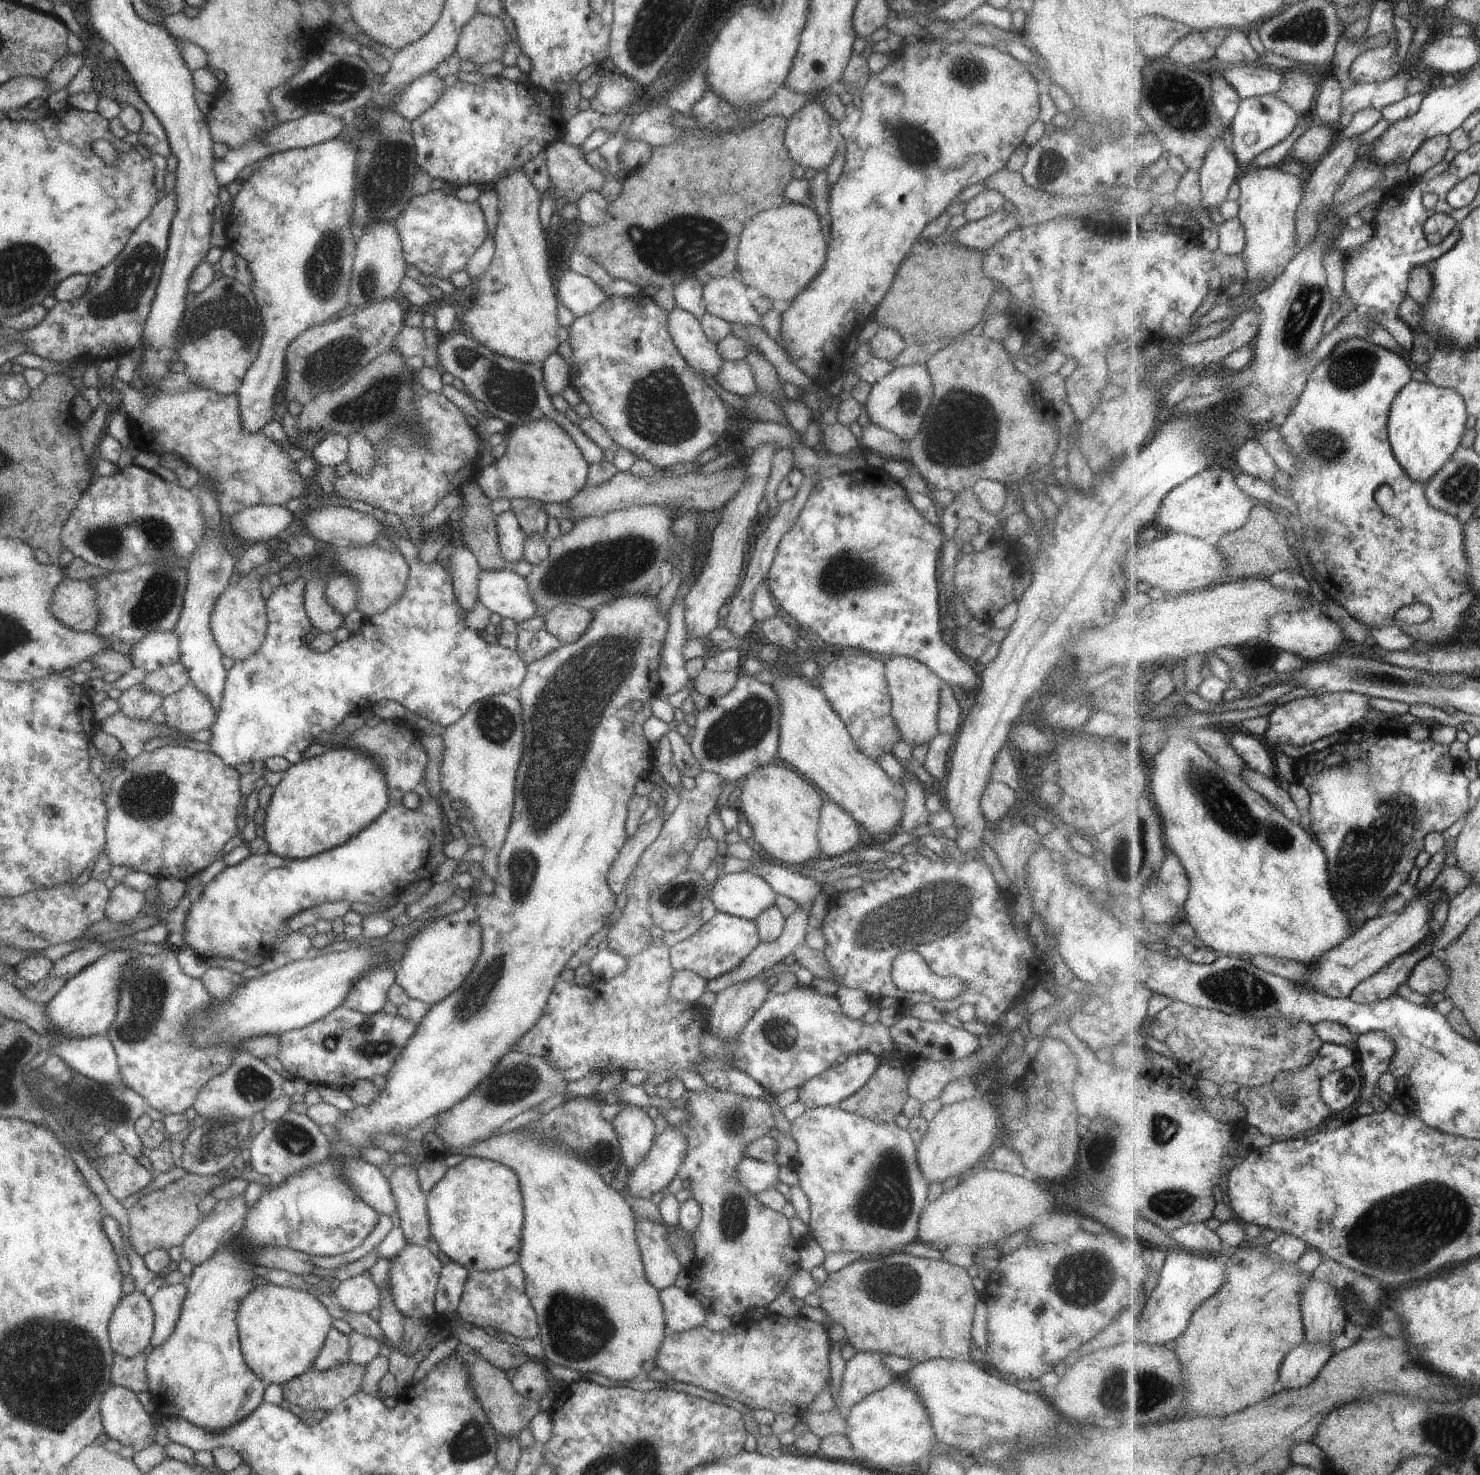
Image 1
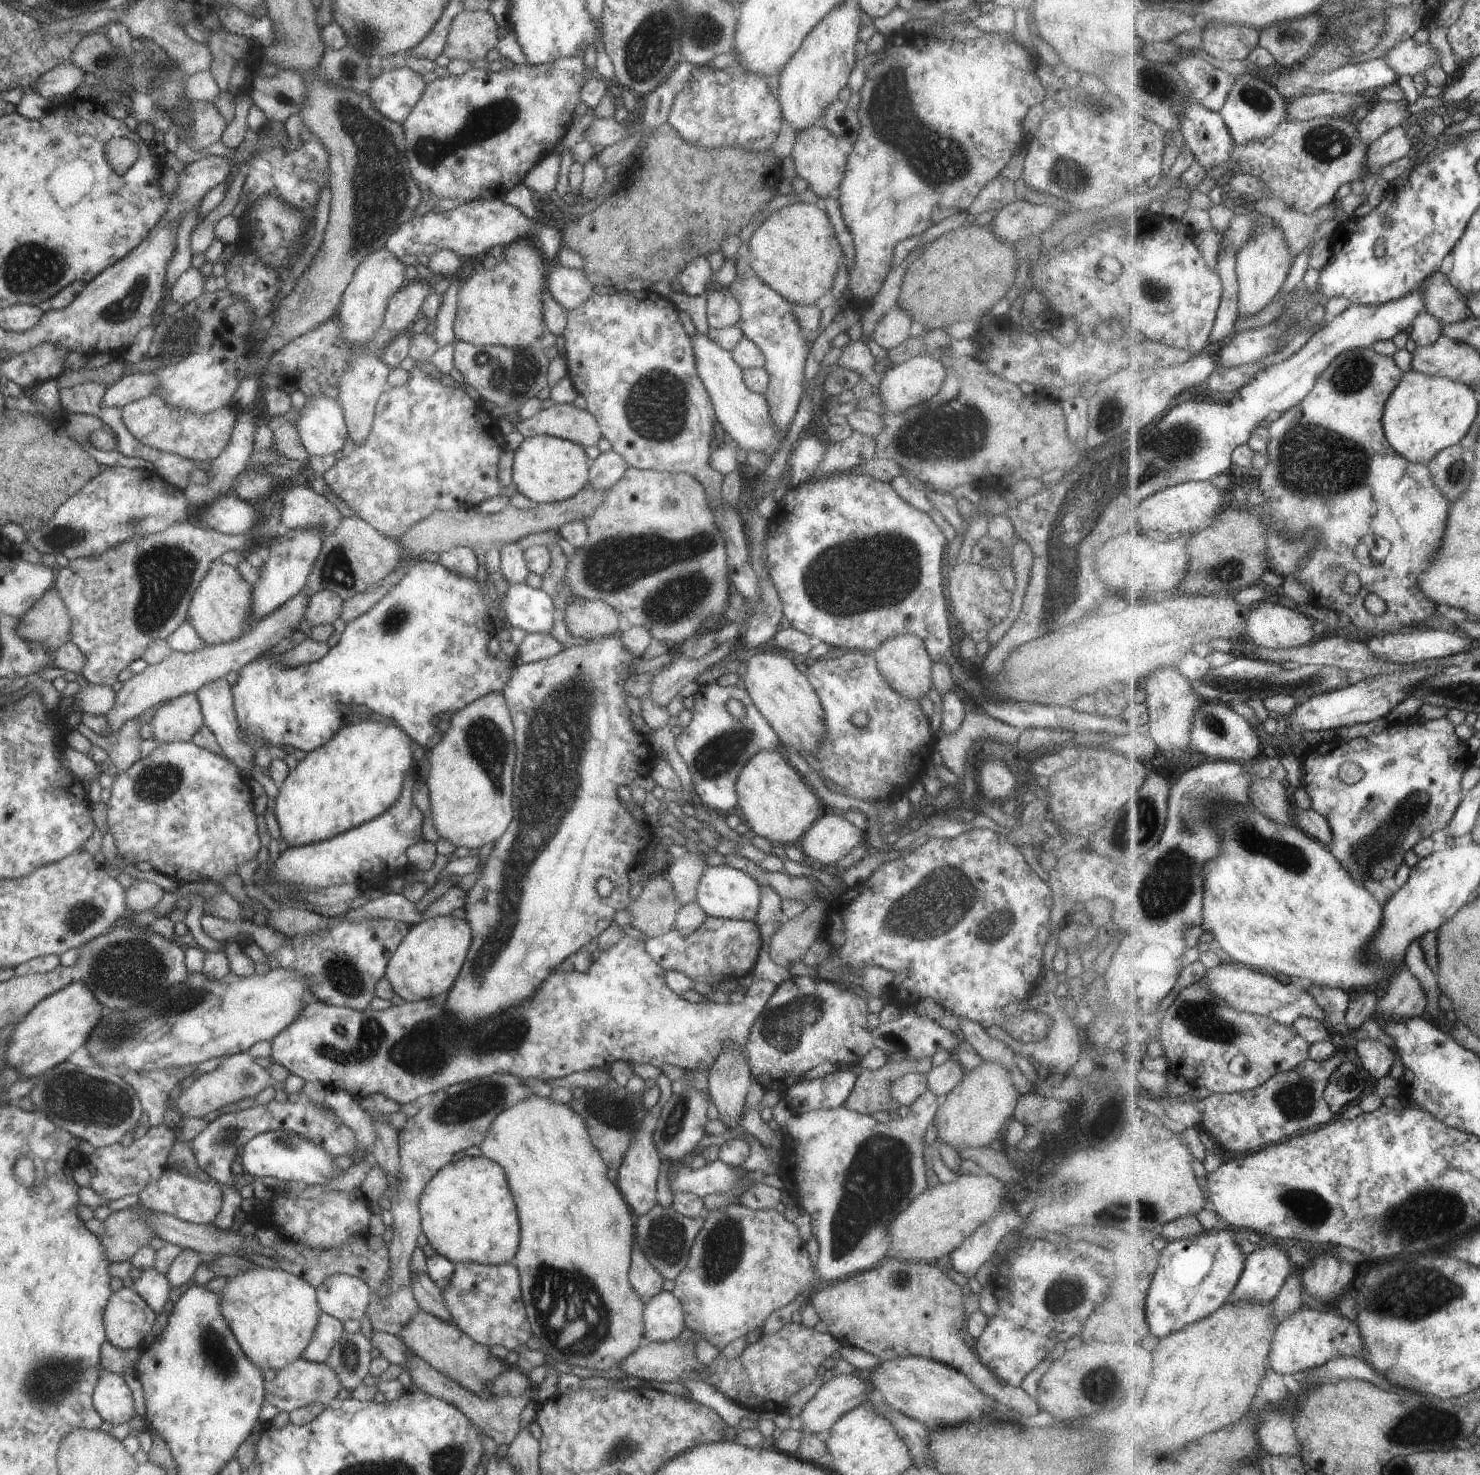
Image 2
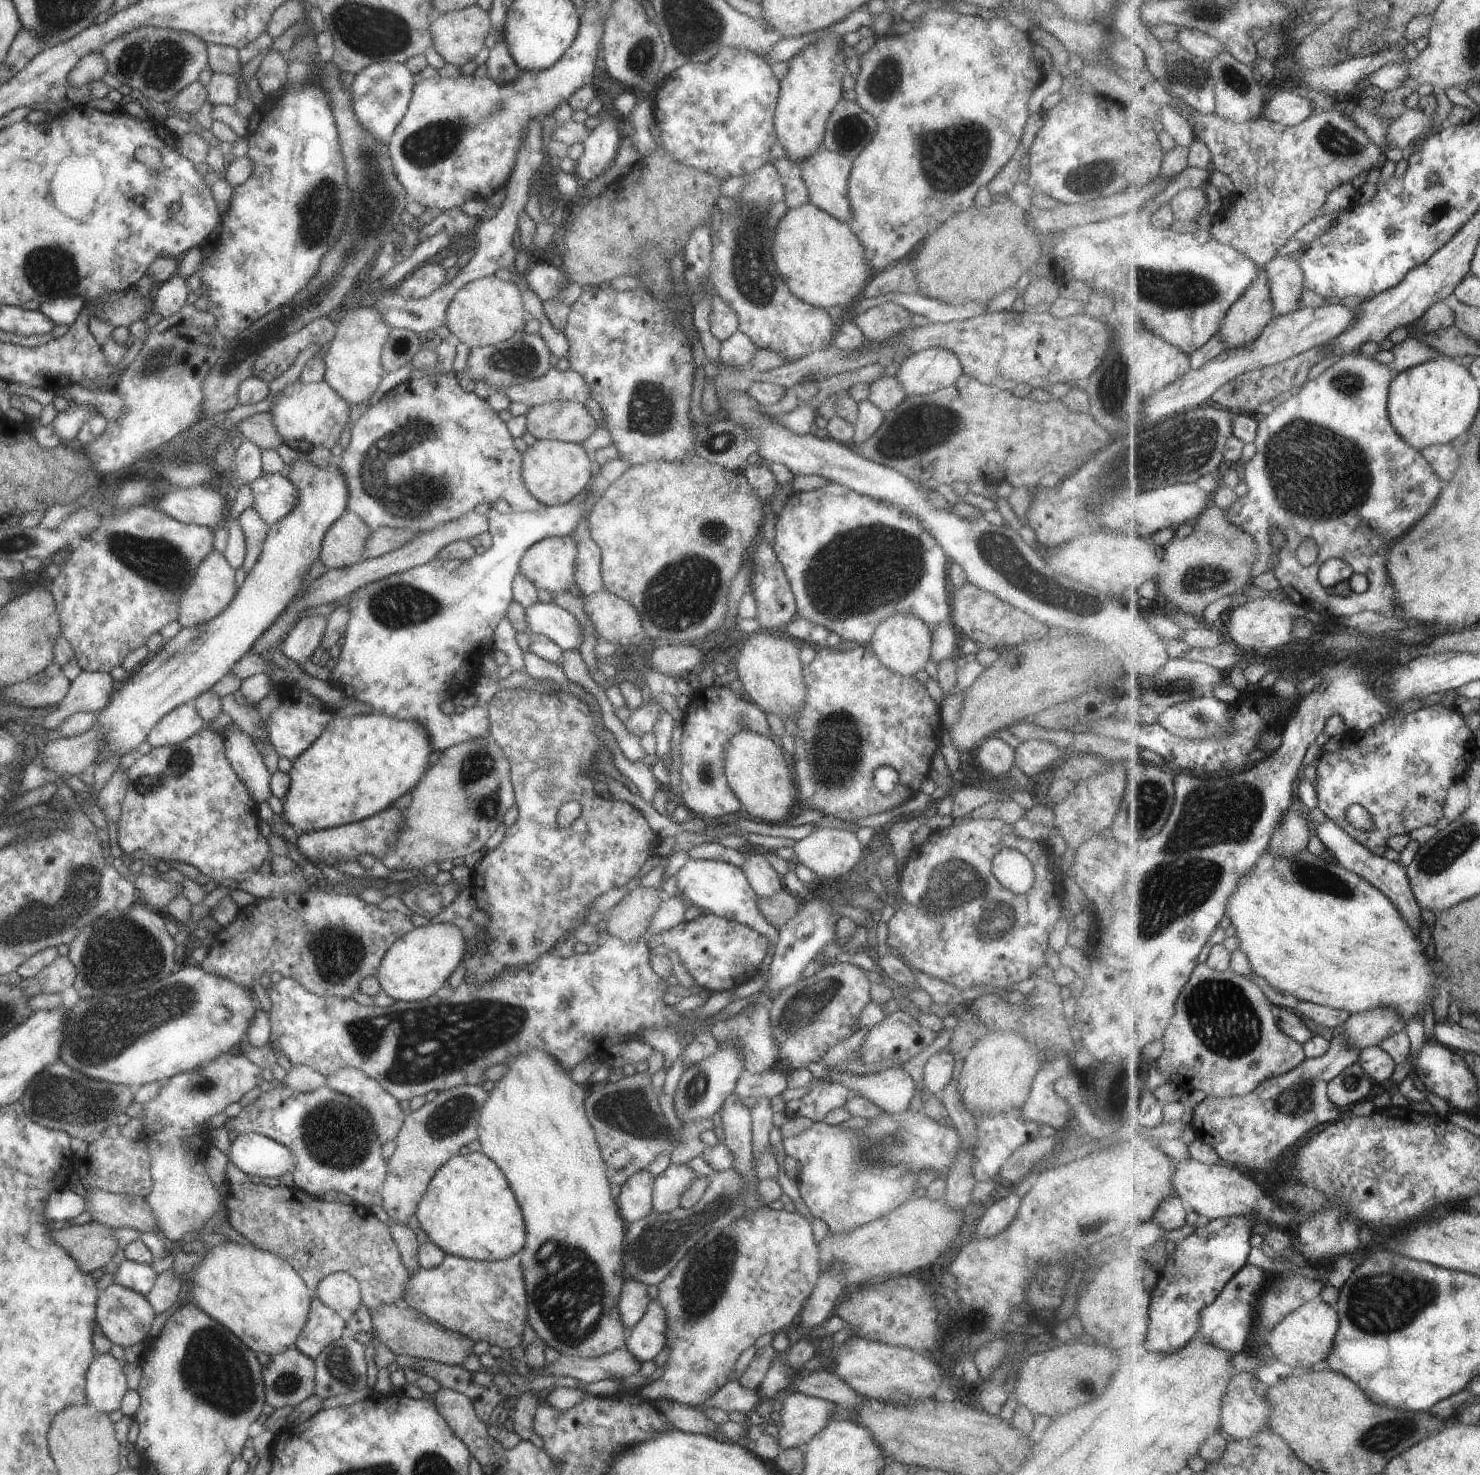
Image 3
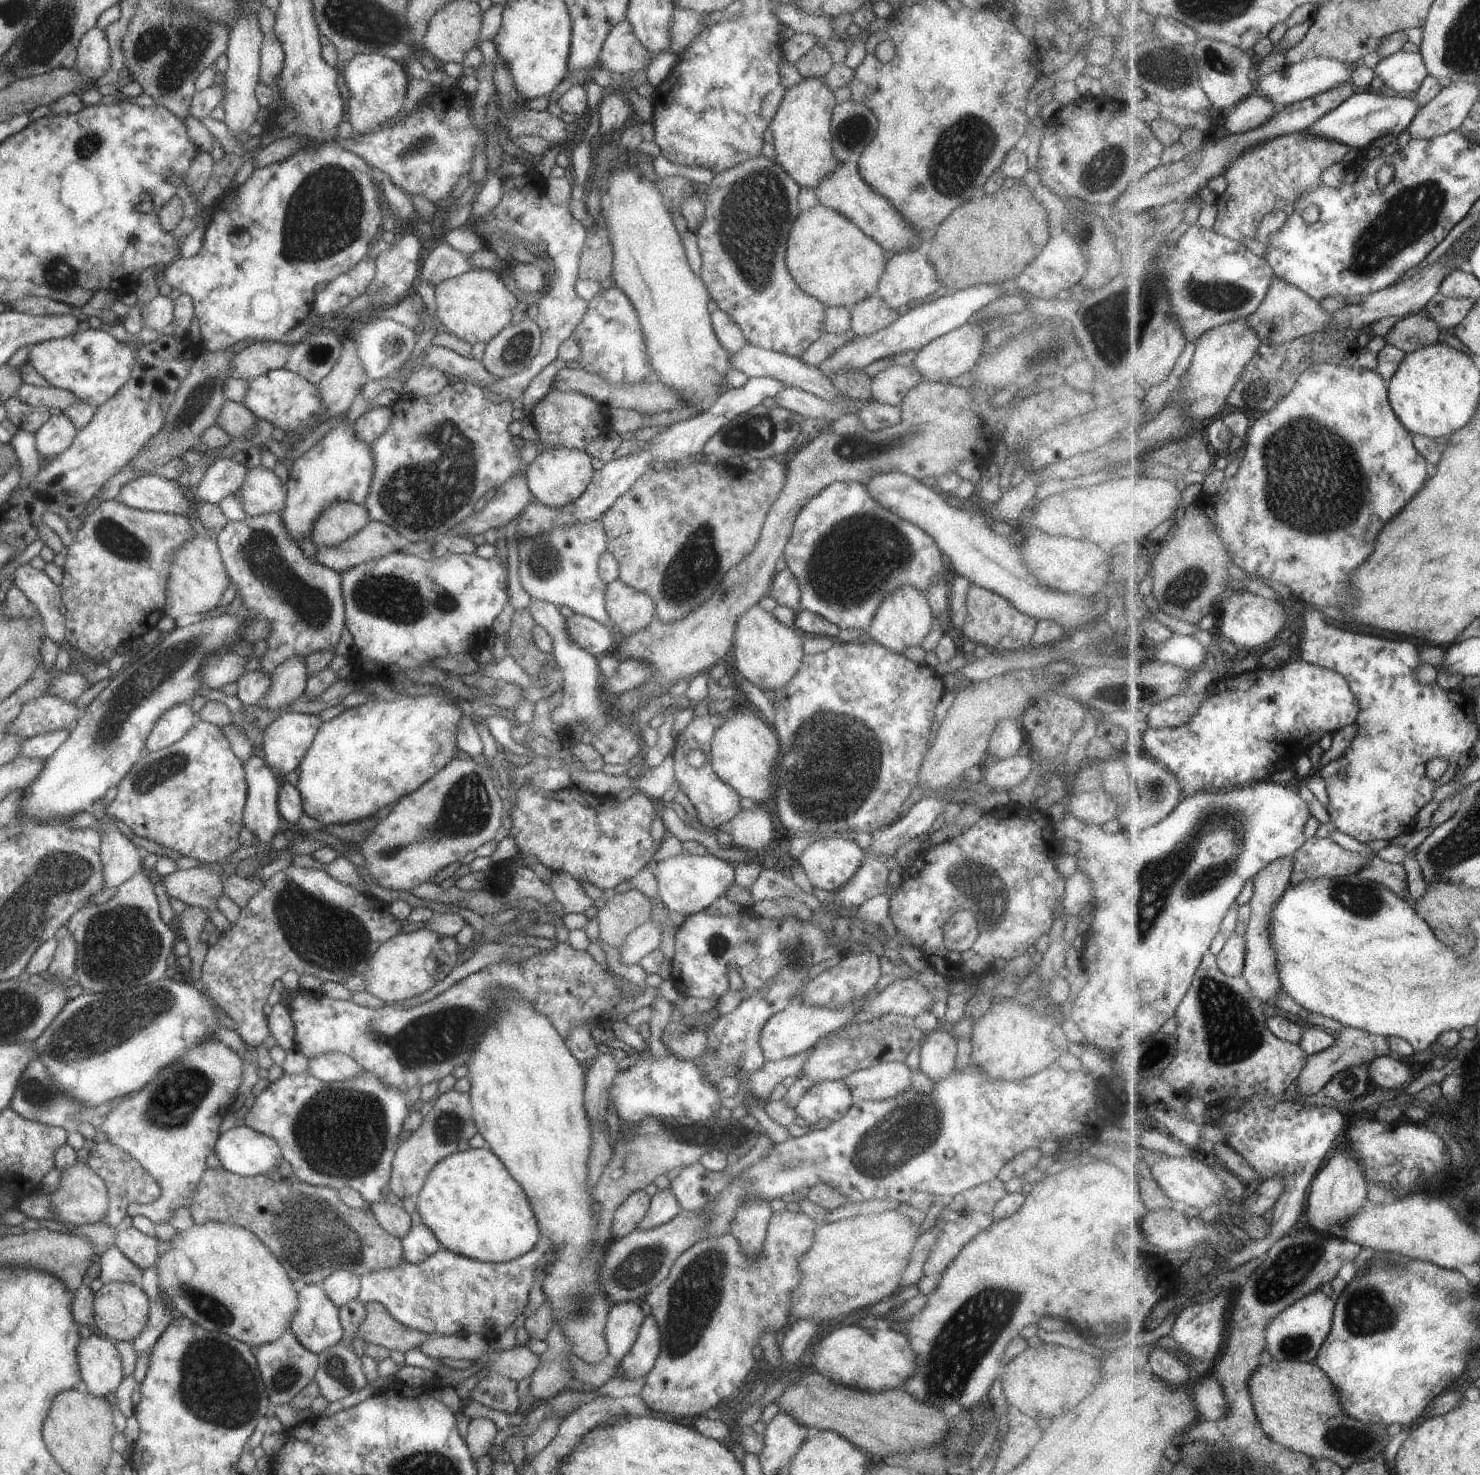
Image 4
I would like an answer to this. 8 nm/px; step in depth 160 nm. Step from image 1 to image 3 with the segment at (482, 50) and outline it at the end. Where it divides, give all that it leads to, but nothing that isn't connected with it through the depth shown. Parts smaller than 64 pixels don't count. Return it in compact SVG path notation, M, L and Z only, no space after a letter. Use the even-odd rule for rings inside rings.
M476 4L459 10L447 11L433 16L429 25L432 36L431 48L445 61L459 68L484 47L483 40L490 32L488 14Z

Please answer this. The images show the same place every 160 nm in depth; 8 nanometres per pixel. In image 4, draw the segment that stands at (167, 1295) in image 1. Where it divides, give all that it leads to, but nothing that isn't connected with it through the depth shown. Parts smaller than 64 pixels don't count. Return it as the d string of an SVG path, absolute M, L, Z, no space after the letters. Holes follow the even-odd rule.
M115 1245L103 1250L94 1260L99 1263L98 1278L103 1284L117 1281L139 1285L142 1270L127 1260Z

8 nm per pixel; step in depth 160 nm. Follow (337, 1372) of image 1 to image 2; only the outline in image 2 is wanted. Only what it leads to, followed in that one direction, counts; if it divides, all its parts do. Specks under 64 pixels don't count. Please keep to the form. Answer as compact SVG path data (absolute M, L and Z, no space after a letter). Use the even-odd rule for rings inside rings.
M302 1356L285 1368L278 1370L271 1382L264 1383L264 1390L267 1392L270 1404L275 1406L277 1410L285 1412L311 1403L326 1405L330 1400L343 1394L342 1386L339 1384L339 1379L336 1378L333 1368L325 1363L309 1362Z

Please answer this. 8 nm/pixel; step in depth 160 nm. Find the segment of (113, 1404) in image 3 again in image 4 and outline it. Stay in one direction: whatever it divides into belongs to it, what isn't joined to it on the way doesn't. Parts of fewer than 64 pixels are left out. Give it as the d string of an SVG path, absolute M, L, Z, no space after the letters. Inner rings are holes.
M93 1333L87 1338L80 1338L76 1348L78 1371L81 1386L91 1396L105 1398L107 1394L114 1393L124 1377L120 1356L115 1348L115 1343L105 1340L105 1336Z

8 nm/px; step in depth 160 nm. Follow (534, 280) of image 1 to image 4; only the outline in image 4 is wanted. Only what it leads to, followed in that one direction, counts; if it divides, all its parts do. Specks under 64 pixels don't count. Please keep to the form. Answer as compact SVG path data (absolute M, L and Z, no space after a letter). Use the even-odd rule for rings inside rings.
M470 268L457 276L442 280L433 287L438 320L443 329L469 344L487 342L507 328L518 301L496 271Z

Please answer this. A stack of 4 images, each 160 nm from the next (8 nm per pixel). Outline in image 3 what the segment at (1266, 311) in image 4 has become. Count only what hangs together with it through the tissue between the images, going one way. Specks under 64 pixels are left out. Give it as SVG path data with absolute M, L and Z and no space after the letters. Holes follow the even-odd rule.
M1279 254L1264 265L1264 268L1268 272L1275 315L1286 315L1297 309L1302 309L1303 307L1299 308L1299 300L1301 300L1301 294L1305 289L1305 283L1301 263L1291 254Z

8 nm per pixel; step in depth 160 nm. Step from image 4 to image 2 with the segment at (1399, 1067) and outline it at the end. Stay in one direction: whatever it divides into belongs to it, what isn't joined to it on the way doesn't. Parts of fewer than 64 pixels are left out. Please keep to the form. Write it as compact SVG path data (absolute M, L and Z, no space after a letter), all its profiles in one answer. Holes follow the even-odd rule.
M1361 1039L1354 1046L1357 1061L1375 1079L1387 1077L1396 1063L1396 1052L1384 1042L1375 1039Z

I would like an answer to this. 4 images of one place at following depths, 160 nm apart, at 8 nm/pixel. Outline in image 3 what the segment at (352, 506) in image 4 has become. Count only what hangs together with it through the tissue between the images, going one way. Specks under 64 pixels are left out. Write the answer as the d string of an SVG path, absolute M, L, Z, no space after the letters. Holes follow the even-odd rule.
M343 510L329 525L320 544L318 559L329 569L348 567L364 558L364 546L370 528L352 512Z

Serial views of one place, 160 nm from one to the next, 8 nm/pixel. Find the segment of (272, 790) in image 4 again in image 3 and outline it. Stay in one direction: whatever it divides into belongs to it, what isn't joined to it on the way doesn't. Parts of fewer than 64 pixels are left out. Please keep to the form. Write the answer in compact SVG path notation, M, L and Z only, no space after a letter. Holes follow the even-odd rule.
M243 731L221 732L224 738L224 753L233 772L245 785L251 800L258 806L267 802L271 795L269 790L270 773L263 765L261 754Z

